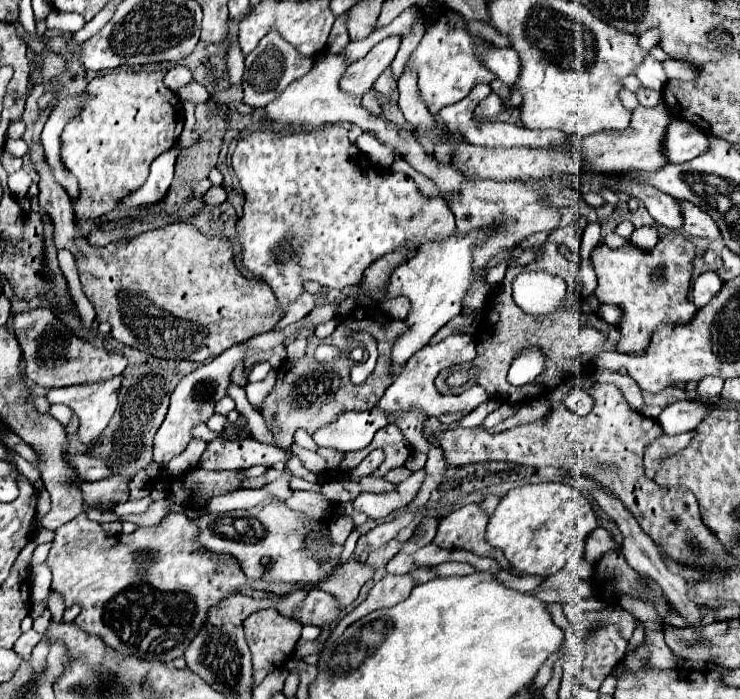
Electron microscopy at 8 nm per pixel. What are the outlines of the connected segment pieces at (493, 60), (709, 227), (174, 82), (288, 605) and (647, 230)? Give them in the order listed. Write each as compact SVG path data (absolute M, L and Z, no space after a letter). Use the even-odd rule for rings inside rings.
M493 48L485 52L485 64L493 74L497 74L499 80L513 88L513 82L517 82L517 74L521 70L519 54L513 48Z
M677 200L677 202L681 206L681 216L685 218L683 232L687 236L721 240L721 232L717 228L717 224L713 222L713 218L709 214L705 214L705 210L701 210L701 208L693 206L691 202L685 202L685 200Z
M177 66L177 68L171 68L165 76L165 84L171 88L171 90L179 90L183 86L187 86L189 82L193 80L191 76L191 70L185 68L185 66Z
M297 590L284 597L277 595L278 603L276 609L278 612L287 618L293 617L293 609L302 602L307 596L307 591Z
M644 225L638 229L635 229L630 240L632 244L643 250L653 248L653 246L655 246L659 240L657 226Z

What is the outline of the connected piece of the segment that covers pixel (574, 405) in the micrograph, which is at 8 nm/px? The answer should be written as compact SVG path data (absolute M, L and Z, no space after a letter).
M573 388L565 398L565 406L579 416L587 416L593 408L593 398L583 388Z

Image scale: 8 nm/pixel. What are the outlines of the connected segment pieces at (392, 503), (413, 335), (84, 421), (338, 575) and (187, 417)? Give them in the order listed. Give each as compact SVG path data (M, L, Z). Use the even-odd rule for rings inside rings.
M425 470L415 472L411 478L407 478L405 482L401 482L393 492L385 492L385 494L373 494L373 492L365 492L359 494L355 498L355 510L365 512L369 518L379 520L379 518L387 518L393 512L399 512L401 508L405 508L415 494L419 492L419 486L425 478Z
M487 230L461 234L455 232L453 236L445 238L443 242L429 242L423 244L417 254L407 262L395 268L391 274L391 284L387 288L387 296L407 296L411 300L411 310L405 318L407 332L401 334L393 346L391 362L393 366L405 366L405 362L421 348L429 344L429 340L437 334L441 326L445 326L453 316L461 312L461 300L469 288L473 278L471 270L471 252L475 246L483 244L489 236Z
M115 376L107 382L97 382L97 384L83 384L83 386L67 386L67 388L53 388L47 394L49 404L65 404L69 406L77 418L79 418L79 442L83 442L89 450L99 442L101 432L105 430L105 426L109 424L111 416L117 410L117 394L119 394L119 386L121 386L121 376Z
M363 553L356 560L349 560L345 566L339 566L325 582L320 582L315 586L305 586L305 590L323 589L329 594L333 594L339 602L353 602L359 596L361 586L373 578L373 568L364 564L368 553ZM355 562L361 562L355 564Z
M323 302L321 306L315 306L309 316L305 316L303 320L299 320L299 322L287 326L283 332L279 332L279 334L273 334L273 332L267 334L267 332L265 332L265 334L255 336L253 340L249 340L249 342L245 342L245 344L237 344L237 346L225 350L221 356L213 358L211 362L205 362L201 368L197 368L197 370L191 372L189 376L185 376L185 378L177 384L177 388L173 390L171 406L169 406L167 418L165 418L165 422L161 424L161 428L157 430L157 434L155 434L155 442L153 442L153 460L155 460L155 462L161 462L161 464L167 464L171 458L179 456L179 454L187 448L187 444L189 444L189 440L191 440L191 428L193 428L197 422L207 422L207 420L213 416L213 406L215 406L215 402L225 396L225 390L227 390L227 386L229 386L229 382L231 382L229 376L231 376L233 366L235 366L237 362L241 362L241 360L245 360L245 352L247 352L247 350L249 350L249 352L251 352L251 350L271 350L271 348L275 348L277 344L291 340L297 330L303 330L303 328L309 328L309 326L319 326L319 324L331 320L331 318L337 314L337 308L339 308L339 302Z

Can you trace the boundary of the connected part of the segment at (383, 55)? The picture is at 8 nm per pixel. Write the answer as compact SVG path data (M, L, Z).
M389 36L379 42L363 60L353 62L341 78L341 90L353 96L363 96L365 92L369 92L379 74L393 62L399 44L401 36Z

